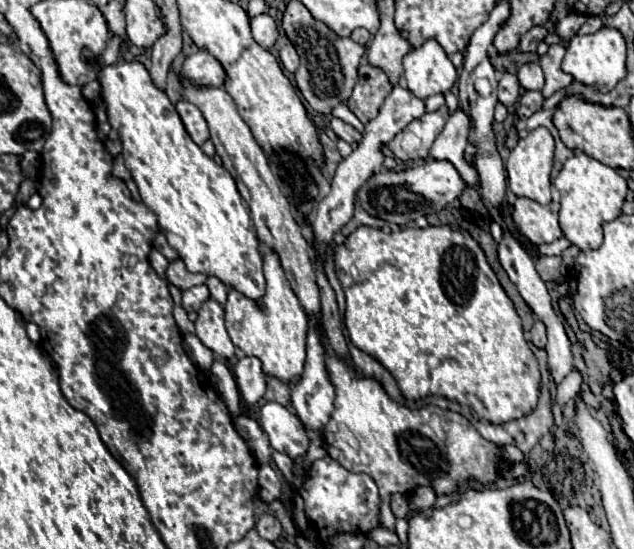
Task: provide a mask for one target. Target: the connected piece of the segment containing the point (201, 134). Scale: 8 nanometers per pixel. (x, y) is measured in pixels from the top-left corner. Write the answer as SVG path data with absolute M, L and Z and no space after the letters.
M181 99L177 103L177 113L179 113L179 117L181 117L181 121L183 121L189 137L197 145L203 145L209 139L209 129L207 129L207 123L205 123L201 111L195 105L191 105L189 101Z

